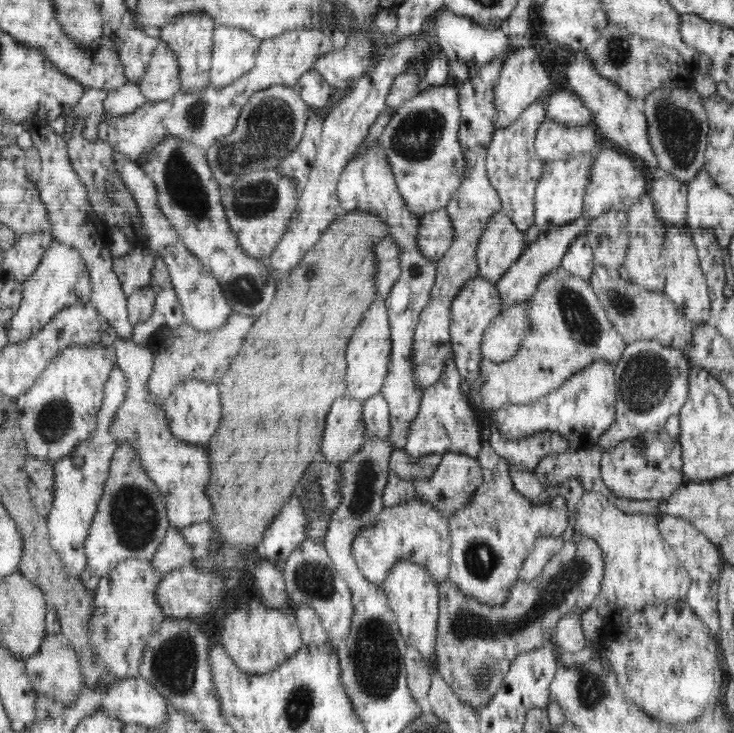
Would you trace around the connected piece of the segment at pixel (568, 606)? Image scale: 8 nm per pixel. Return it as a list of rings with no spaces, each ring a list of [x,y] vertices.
[[[576,533],[571,536],[570,540],[567,540],[563,544],[563,548],[560,548],[560,551],[556,552],[550,560],[547,560],[544,571],[542,575],[537,580],[532,580],[532,582],[524,582],[518,580],[510,588],[509,591],[509,600],[502,606],[496,607],[496,605],[486,605],[482,604],[472,597],[464,595],[452,581],[448,578],[443,584],[439,585],[439,618],[438,618],[438,629],[436,629],[437,637],[437,646],[436,655],[438,662],[438,670],[441,677],[446,681],[446,684],[452,688],[452,691],[460,697],[460,700],[468,705],[472,705],[474,709],[478,709],[479,713],[481,708],[490,700],[493,699],[494,694],[498,690],[498,687],[502,684],[502,679],[505,677],[505,674],[508,672],[509,666],[521,653],[526,653],[532,650],[537,650],[543,648],[546,644],[549,644],[553,639],[553,631],[557,626],[557,623],[564,619],[568,615],[576,613],[583,617],[584,614],[595,608],[597,604],[597,599],[599,598],[601,589],[603,588],[603,579],[604,579],[604,555],[601,554],[601,550],[594,539],[590,539],[589,536],[584,536],[582,534]]]

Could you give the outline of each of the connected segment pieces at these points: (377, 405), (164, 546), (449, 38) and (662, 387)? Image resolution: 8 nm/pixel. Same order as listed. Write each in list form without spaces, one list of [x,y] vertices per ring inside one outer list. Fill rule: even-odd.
[[[381,393],[370,396],[365,400],[362,409],[362,418],[365,424],[367,438],[390,438],[391,424],[389,419],[389,406]]]
[[[172,526],[166,531],[150,561],[151,565],[164,575],[184,566],[191,566],[196,556],[179,529]]]
[[[450,9],[436,12],[433,21],[440,48],[449,62],[449,74],[460,78],[462,82],[468,82],[476,74],[480,74],[480,68],[484,64],[510,51],[510,39],[502,27],[497,29],[482,27],[468,17],[454,14]]]
[[[638,339],[626,344],[622,358],[614,366],[617,381],[615,417],[607,431],[598,437],[596,445],[604,452],[644,432],[664,430],[667,420],[678,415],[686,402],[691,367],[680,350],[660,340]]]

